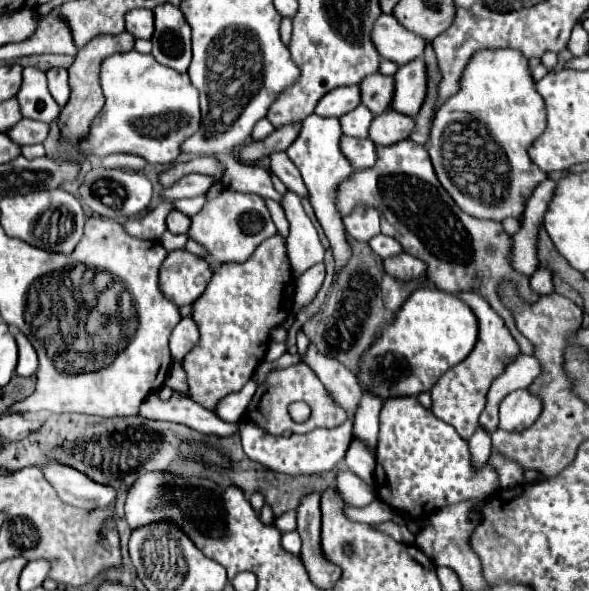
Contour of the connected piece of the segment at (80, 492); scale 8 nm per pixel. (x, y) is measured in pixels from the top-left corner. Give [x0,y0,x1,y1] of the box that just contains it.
[43,464,115,510]

